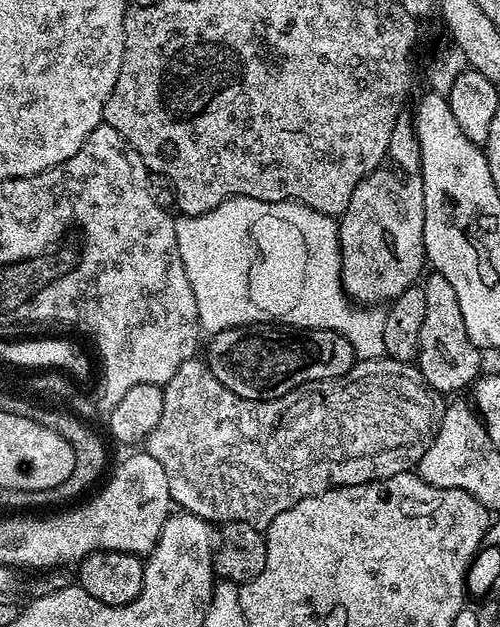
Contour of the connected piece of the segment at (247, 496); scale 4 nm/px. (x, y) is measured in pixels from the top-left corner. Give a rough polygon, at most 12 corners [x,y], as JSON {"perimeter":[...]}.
{"perimeter":[[203,359],[146,451],[173,505],[267,530],[302,498],[411,472],[441,397],[357,360],[277,400]]}

